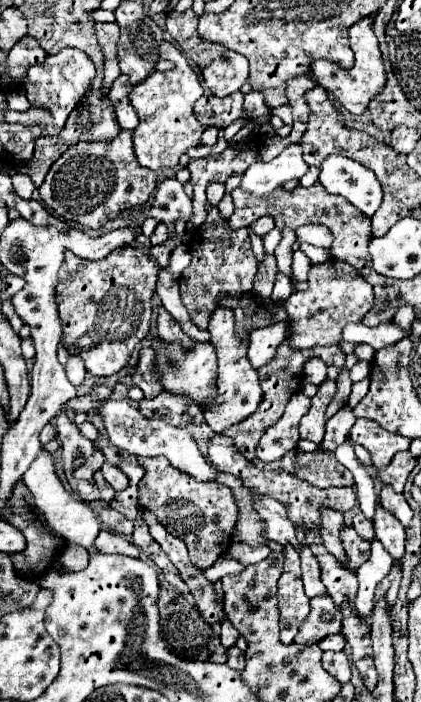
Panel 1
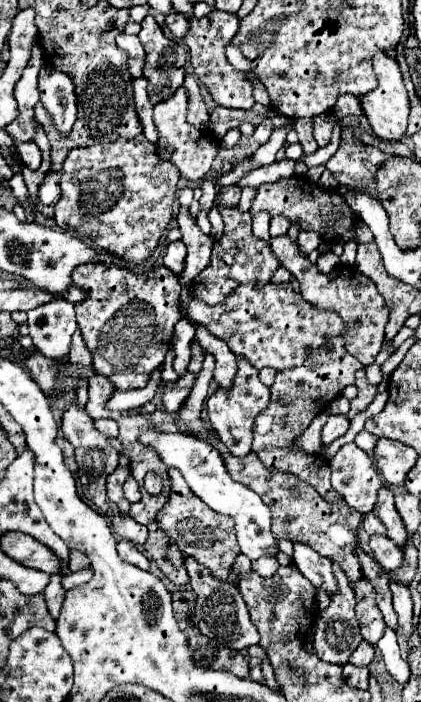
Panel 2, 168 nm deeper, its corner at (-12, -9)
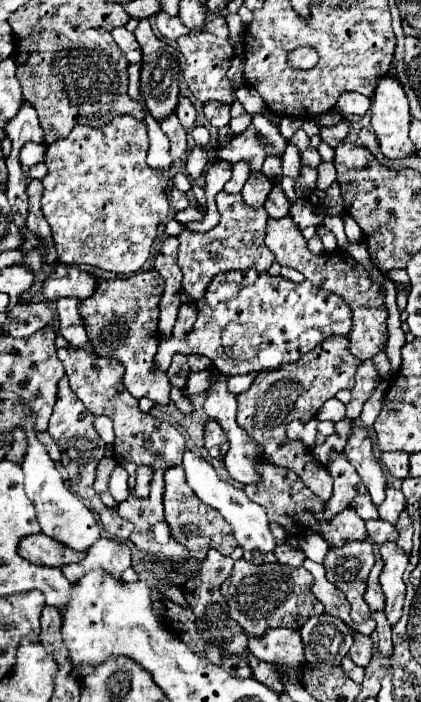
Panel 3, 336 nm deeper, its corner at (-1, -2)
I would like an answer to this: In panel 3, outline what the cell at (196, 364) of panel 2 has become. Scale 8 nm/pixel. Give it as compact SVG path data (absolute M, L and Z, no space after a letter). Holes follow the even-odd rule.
M197 354L187 356L187 364L189 364L189 368L191 368L193 372L197 372L197 370L205 370L205 368L211 366L209 358L205 358L205 356L197 356Z

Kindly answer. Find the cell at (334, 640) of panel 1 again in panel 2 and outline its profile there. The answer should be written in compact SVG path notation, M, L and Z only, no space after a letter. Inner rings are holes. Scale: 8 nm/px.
M362 641L358 645L358 649L352 653L350 663L356 665L356 667L366 667L366 665L372 663L372 659L374 659L374 647L368 641Z

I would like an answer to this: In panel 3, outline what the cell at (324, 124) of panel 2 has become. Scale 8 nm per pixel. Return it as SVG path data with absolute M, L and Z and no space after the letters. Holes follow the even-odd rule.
M345 122L343 128L319 128L319 138L325 144L329 144L331 148L335 148L347 136L347 132L349 132L349 128L347 128L347 122Z

